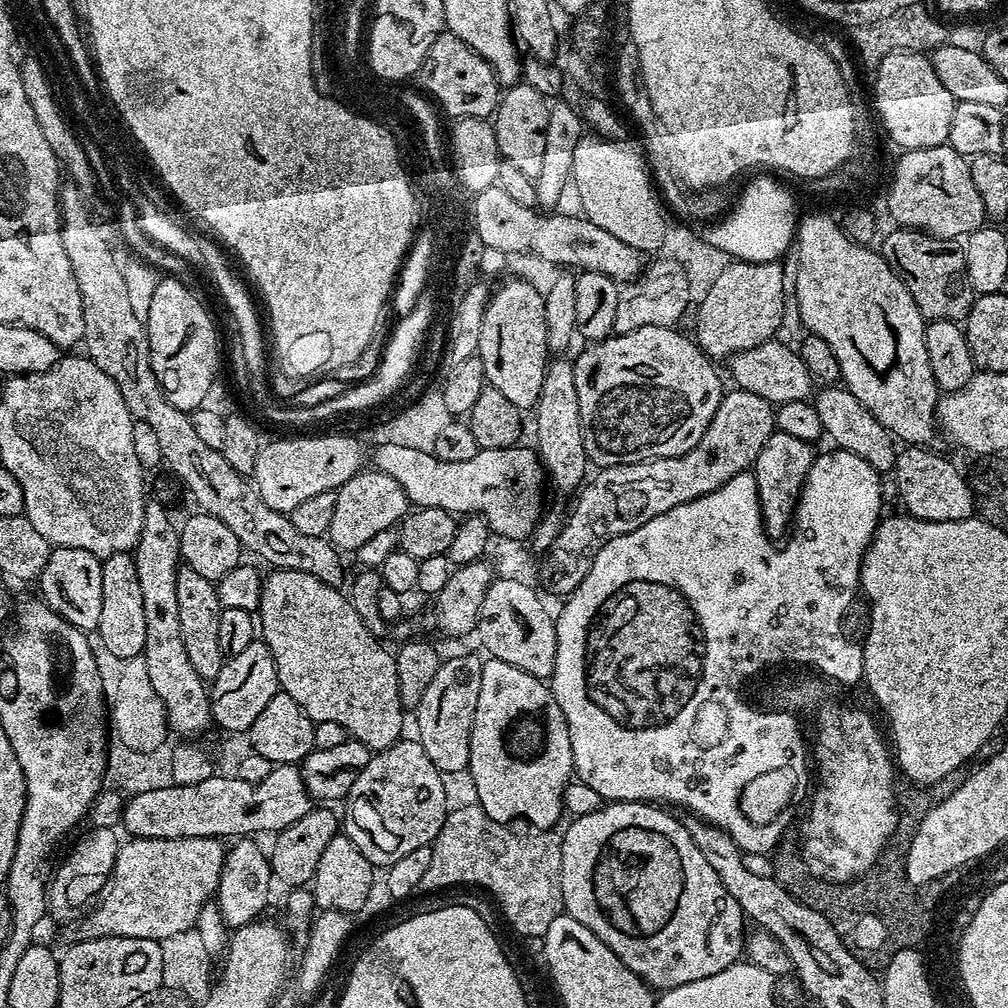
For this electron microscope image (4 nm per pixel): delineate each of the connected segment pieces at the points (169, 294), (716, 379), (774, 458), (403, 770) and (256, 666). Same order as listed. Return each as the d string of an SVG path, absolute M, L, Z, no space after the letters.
M168 276L157 279L154 298L150 300L150 314L146 321L148 329L148 349L150 362L156 381L163 388L166 398L175 408L189 414L200 407L210 386L217 383L216 367L220 364L220 344L216 341L216 328L212 316L204 309L204 304L180 280Z
M646 326L645 328L634 330L625 336L613 334L607 340L589 343L587 345L588 349L580 357L575 357L572 365L574 386L578 386L578 410L580 411L580 421L584 431L584 448L588 452L589 461L596 463L597 460L597 465L600 466L637 464L643 460L656 460L660 456L681 456L694 446L698 446L702 434L706 434L706 430L718 410L720 400L726 391L726 385L720 381L720 376L716 373L715 366L712 365L715 363L702 351L699 343L691 335L688 335L689 337L683 336L682 333L676 331L680 330L677 330L675 327L659 328L658 326Z
M776 430L758 454L754 475L760 495L760 513L764 519L764 532L773 541L783 541L793 527L800 492L804 488L804 477L808 475L810 466L817 457L812 448L813 445L809 441Z
M401 738L390 747L379 749L366 767L355 773L353 780L356 781L348 792L348 820L352 825L346 828L346 834L373 866L393 864L413 850L429 847L450 811L446 806L446 790L442 790L442 774L434 762L426 758L426 750L422 750L419 739L411 739Z
M257 638L252 641L250 646L246 646L246 650L242 650L242 654L234 654L225 659L222 670L216 675L216 679L210 684L210 699L212 702L212 718L215 727L218 729L225 728L225 733L245 732L250 726L254 726L254 718L258 718L258 714L262 714L262 710L270 702L270 698L274 698L274 694L280 691L280 683L278 682L278 670L274 666L274 658L270 654L270 650L264 644L263 639Z

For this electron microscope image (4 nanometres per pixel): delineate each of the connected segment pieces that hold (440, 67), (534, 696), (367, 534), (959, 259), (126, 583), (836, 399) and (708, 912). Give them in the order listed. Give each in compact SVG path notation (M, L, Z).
M447 30L441 31L434 38L423 64L420 65L418 80L424 83L424 88L429 93L424 92L436 104L440 103L439 111L444 111L448 118L488 118L498 107L498 85L492 67L473 48L466 46L462 38Z
M484 660L482 691L478 694L478 710L474 714L474 730L470 734L468 773L474 778L476 799L480 809L498 822L527 822L537 830L548 830L565 811L564 789L574 776L572 743L566 714L554 698L551 687L537 676L510 666L510 662Z
M375 470L357 472L344 485L335 489L335 494L334 518L330 521L327 539L344 554L355 553L356 549L370 542L378 530L399 525L410 508L409 498L402 486L398 486L398 482L394 482L394 478L386 473Z
M896 226L893 229L893 232L884 240L882 255L891 268L896 270L896 275L900 277L900 281L906 286L906 290L910 290L910 298L914 298L914 302L920 313L924 315L925 321L963 321L972 308L974 299L963 251L959 247L955 248L957 245L953 241L940 240L937 236L929 236L927 232L918 232L914 228L903 226Z
M119 552L107 557L102 563L102 615L98 617L95 631L100 635L100 644L117 662L132 660L141 655L146 646L146 610L142 606L142 586L138 586L136 558L132 552Z
M821 387L815 393L814 403L824 427L824 436L832 439L836 448L844 448L850 454L858 454L858 458L870 462L870 466L874 466L881 474L891 473L895 469L898 448L892 433L886 431L878 422L878 418L874 418L874 414L870 414L870 410L866 410L866 406L862 406L862 402L858 402L858 398L854 398L854 394L850 394L847 388Z
M608 802L590 814L575 817L560 840L564 912L602 938L653 990L686 986L686 982L722 974L741 959L746 948L746 917L738 902L734 902L714 866L706 862L702 850L690 838L687 823L679 824L663 810L668 811L652 802Z

